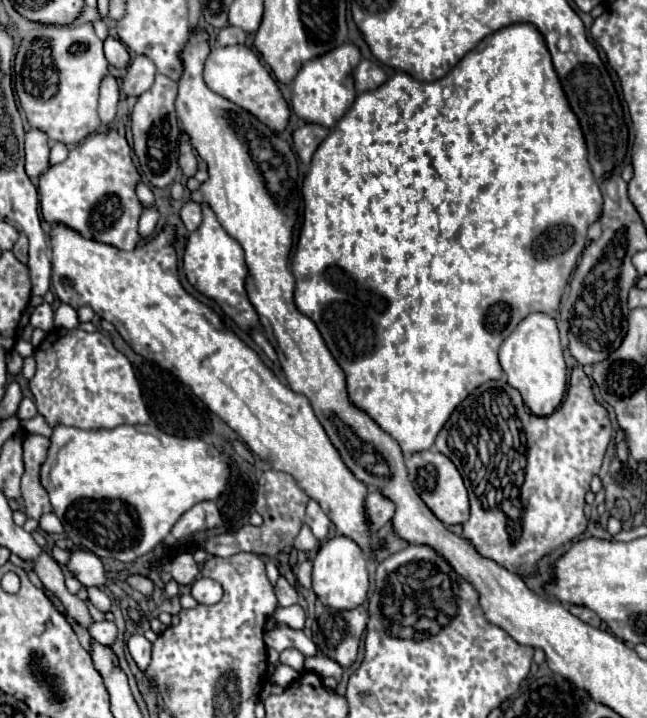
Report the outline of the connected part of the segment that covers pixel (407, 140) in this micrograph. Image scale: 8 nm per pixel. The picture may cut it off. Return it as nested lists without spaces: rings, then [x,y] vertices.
[[[513,24],[497,30],[481,40],[447,76],[435,82],[419,82],[405,72],[397,72],[383,86],[361,92],[351,110],[335,124],[313,154],[309,174],[303,182],[303,200],[305,222],[293,256],[293,276],[297,282],[295,304],[317,324],[327,348],[347,374],[351,402],[389,432],[405,456],[429,450],[457,404],[477,386],[503,376],[497,360],[499,346],[525,316],[533,312],[551,314],[559,308],[571,270],[585,248],[587,228],[599,220],[603,206],[601,190],[587,162],[581,124],[573,110],[569,110],[569,100],[553,70],[545,38],[533,24]]]

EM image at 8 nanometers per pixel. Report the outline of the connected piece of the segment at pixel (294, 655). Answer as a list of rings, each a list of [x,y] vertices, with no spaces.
[[[287,648],[287,650],[281,652],[279,662],[281,662],[281,664],[289,664],[289,666],[293,666],[297,672],[303,672],[305,656],[303,656],[299,650],[295,650],[295,648]]]

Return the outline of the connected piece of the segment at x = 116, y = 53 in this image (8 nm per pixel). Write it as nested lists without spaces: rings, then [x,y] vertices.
[[[107,38],[105,40],[105,58],[107,58],[109,66],[125,68],[129,64],[129,50],[121,40]]]

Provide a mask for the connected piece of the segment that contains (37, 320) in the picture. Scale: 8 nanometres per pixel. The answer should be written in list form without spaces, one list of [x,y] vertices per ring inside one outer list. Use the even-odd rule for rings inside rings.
[[[43,302],[41,306],[37,306],[35,312],[31,314],[27,330],[35,330],[35,328],[41,328],[45,332],[49,332],[49,330],[55,328],[53,326],[53,310],[51,310],[51,306],[47,302]]]

